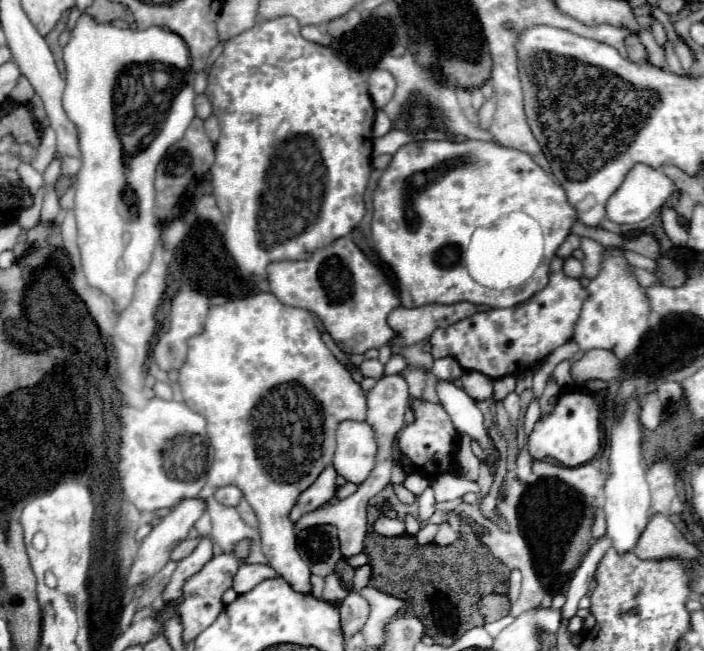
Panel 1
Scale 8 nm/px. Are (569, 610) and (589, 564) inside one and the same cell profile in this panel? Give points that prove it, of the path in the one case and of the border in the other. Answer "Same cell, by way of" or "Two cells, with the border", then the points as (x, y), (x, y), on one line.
Same cell, by way of (578, 587)

